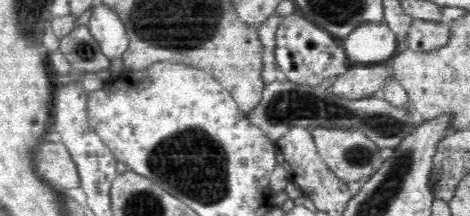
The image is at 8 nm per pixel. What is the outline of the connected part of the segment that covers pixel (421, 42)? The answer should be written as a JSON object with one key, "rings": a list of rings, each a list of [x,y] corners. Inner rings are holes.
{"rings":[[[413,19],[405,40],[405,48],[414,52],[428,52],[446,46],[450,35],[449,23]]]}

